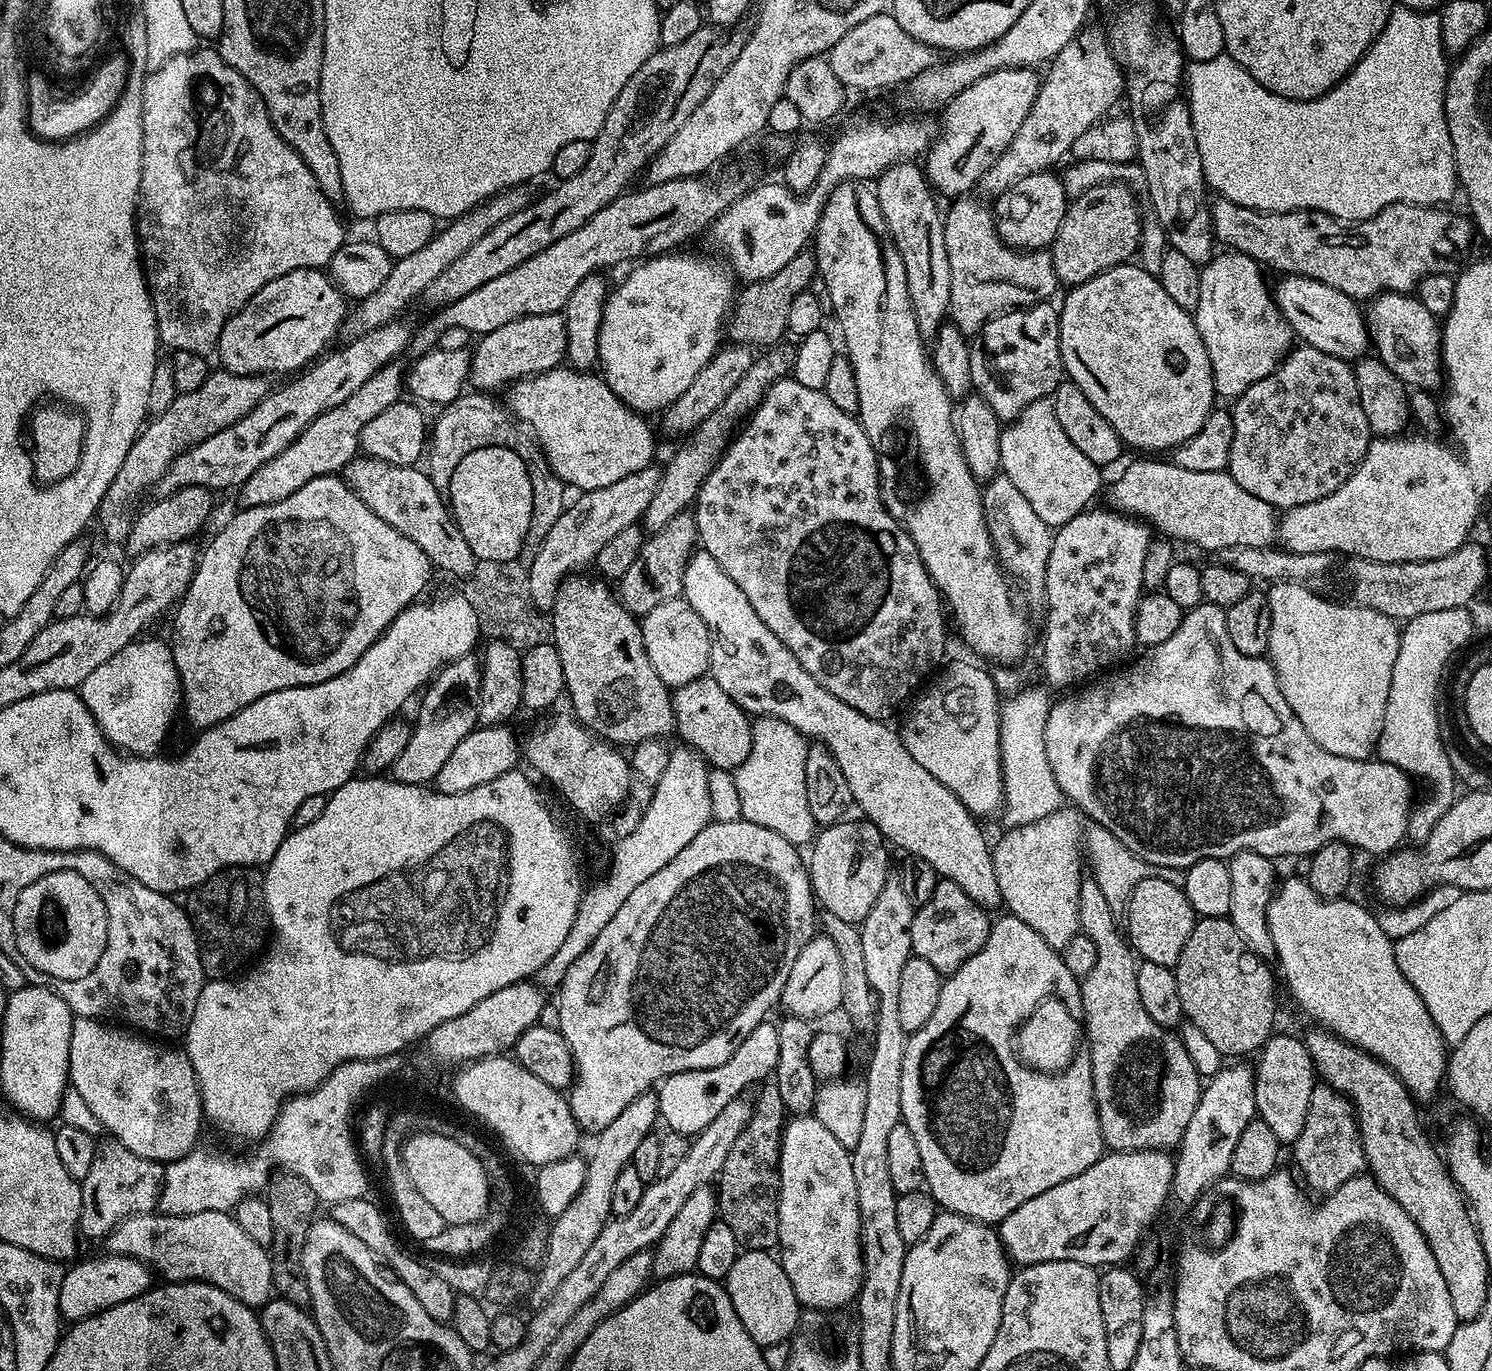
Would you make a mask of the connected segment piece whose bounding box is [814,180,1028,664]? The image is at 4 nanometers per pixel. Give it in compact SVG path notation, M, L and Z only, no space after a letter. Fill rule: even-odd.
M848 180L844 184L839 184L832 191L820 215L820 227L814 237L815 244L816 271L824 279L824 290L827 303L830 305L831 315L833 312L837 322L840 323L840 332L844 335L844 344L842 340L843 351L854 366L854 382L858 382L858 406L860 407L858 419L864 428L866 438L870 438L870 446L874 446L874 454L878 462L878 474L880 475L880 497L884 500L886 510L904 527L906 534L910 534L930 578L936 583L936 588L950 613L951 623L952 620L956 623L956 628L960 631L965 646L973 652L971 655L973 657L981 656L981 658L976 657L981 661L993 660L996 664L1016 664L1028 652L1028 620L1020 613L1019 606L1012 601L1012 592L1008 589L1009 577L996 558L996 551L992 545L984 517L982 488L974 478L974 474L970 474L970 466L966 462L960 445L958 424L954 419L954 397L948 393L942 378L936 373L936 367L932 364L932 357L926 347L925 338L918 330L918 318L914 318L914 306L910 302L910 294L906 286L906 266L902 266L902 254L898 254L896 243L893 242L890 230L886 226L886 218L882 218L882 206L878 206L876 193L867 183L859 180Z

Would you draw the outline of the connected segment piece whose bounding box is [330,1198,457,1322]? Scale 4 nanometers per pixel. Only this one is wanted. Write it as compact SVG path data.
M361 1198L333 1204L330 1208L330 1218L338 1226L342 1226L342 1230L350 1230L350 1234L354 1234L354 1238L358 1238L364 1245L370 1246L370 1250L374 1250L374 1254L393 1269L394 1274L398 1274L398 1278L402 1282L406 1282L406 1286L410 1286L410 1291L414 1293L414 1298L418 1298L418 1302L426 1309L426 1314L430 1314L430 1318L445 1322L451 1321L455 1312L457 1294L446 1284L445 1279L438 1278L434 1274L434 1270L424 1260L423 1262L415 1260L396 1241L396 1236L392 1233L392 1228L388 1225L387 1218L380 1213L379 1206L368 1199Z

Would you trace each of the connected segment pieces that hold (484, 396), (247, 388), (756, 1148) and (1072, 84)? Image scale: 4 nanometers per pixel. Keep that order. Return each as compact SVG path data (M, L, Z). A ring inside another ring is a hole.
M466 392L454 402L445 405L438 420L433 421L429 442L426 446L426 471L434 488L441 494L447 493L450 479L463 458L471 451L484 449L486 446L502 445L512 447L527 462L532 490L532 516L535 521L550 522L564 510L568 497L566 485L554 474L544 457L543 448L538 441L537 431L529 423L519 423L511 411L503 404L498 404L487 393Z
M212 370L209 371L206 382L198 386L198 390L179 393L176 400L170 402L166 410L162 410L162 414L151 417L141 428L134 446L130 446L130 454L126 454L126 462L122 462L122 470L118 470L118 478L110 482L110 490L106 490L102 498L98 513L101 534L108 540L127 541L132 529L132 507L135 506L136 499L147 488L148 491L155 489L157 481L168 473L178 454L210 438L210 434L226 430L226 426L250 414L250 410L254 410L254 406L258 406L258 402L262 402L268 396L268 380L267 375L243 376L223 370Z
M768 1082L761 1087L760 1093L755 1093L754 1103L752 1105L752 1113L750 1114L750 1122L746 1122L746 1130L742 1130L742 1134L738 1134L738 1138L734 1138L734 1146L730 1146L730 1154L726 1154L726 1162L722 1166L718 1177L718 1216L726 1222L726 1226L730 1226L730 1231L734 1234L734 1238L738 1238L741 1249L752 1249L754 1251L764 1251L775 1249L779 1245L778 1238L778 1206L780 1205L780 1143L784 1137L784 1125L786 1123L786 1109L782 1102L782 1094L778 1094L775 1083Z
M1085 27L1047 65L1043 73L1042 83L1034 106L1030 106L1030 114L1026 114L1026 122L1022 122L1018 134L1014 134L1014 142L982 174L978 188L988 198L1001 196L1014 182L1026 178L1030 174L1047 172L1065 155L1071 153L1074 140L1082 138L1086 130L1097 127L1109 115L1108 112L1116 103L1121 103L1125 95L1125 73L1121 65L1112 57L1113 45L1109 37L1104 36L1096 28Z

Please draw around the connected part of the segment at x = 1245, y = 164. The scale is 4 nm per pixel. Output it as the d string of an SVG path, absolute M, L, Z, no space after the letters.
M1393 8L1382 34L1368 48L1368 53L1334 85L1325 96L1316 100L1287 100L1254 82L1234 58L1222 54L1209 60L1194 60L1186 68L1186 99L1190 110L1190 122L1194 126L1194 138L1198 138L1198 154L1202 154L1204 182L1219 199L1229 200L1238 206L1246 206L1259 212L1302 212L1311 210L1325 212L1341 222L1368 220L1391 204L1423 204L1444 206L1455 192L1458 192L1454 146L1450 142L1450 130L1446 126L1444 95L1448 85L1450 60L1444 51L1440 17L1435 11L1416 12L1412 8Z

